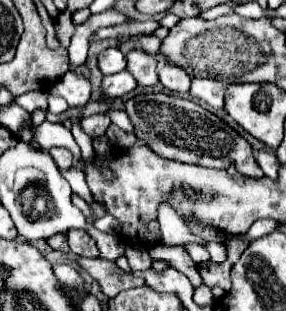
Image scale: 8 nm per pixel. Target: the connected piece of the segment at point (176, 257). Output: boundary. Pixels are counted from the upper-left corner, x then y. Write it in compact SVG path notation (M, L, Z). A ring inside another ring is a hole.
M154 246L149 250L151 259L162 259L170 267L184 273L194 288L202 285L202 278L196 264L181 246Z

